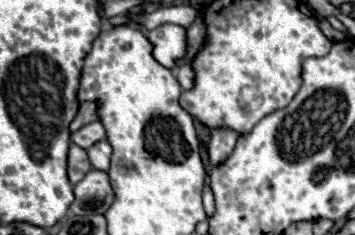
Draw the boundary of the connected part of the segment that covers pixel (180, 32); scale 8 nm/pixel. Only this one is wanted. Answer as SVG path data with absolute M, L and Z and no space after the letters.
M163 24L155 30L145 32L147 40L153 44L153 58L165 66L165 68L175 68L177 62L185 56L187 42L185 42L185 28L175 26L175 24Z

